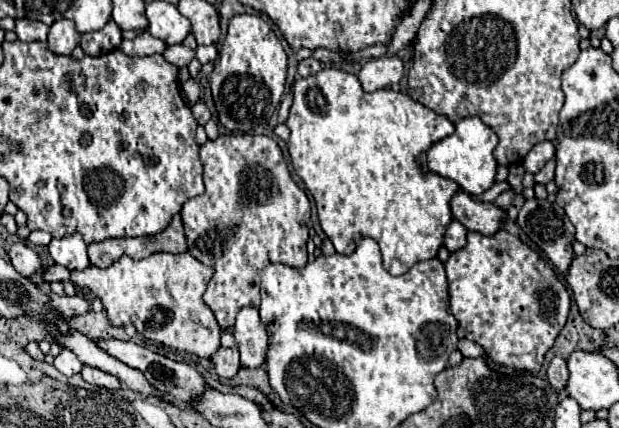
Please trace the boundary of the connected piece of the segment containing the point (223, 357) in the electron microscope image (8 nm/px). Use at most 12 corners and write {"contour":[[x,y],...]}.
{"contour":[[220,348],[210,360],[216,374],[232,378],[240,370],[236,348]]}

